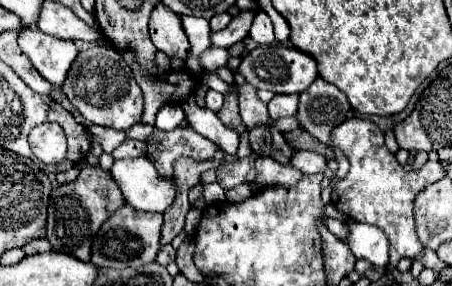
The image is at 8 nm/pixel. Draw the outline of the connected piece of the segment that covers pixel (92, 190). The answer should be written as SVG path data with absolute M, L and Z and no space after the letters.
M85 167L81 169L77 181L59 185L51 193L49 201L49 225L47 225L47 239L51 241L53 249L61 253L69 253L81 261L89 261L91 255L91 243L99 227L103 225L109 215L113 215L119 207L125 205L125 199L113 181L109 171L103 171L101 167Z

